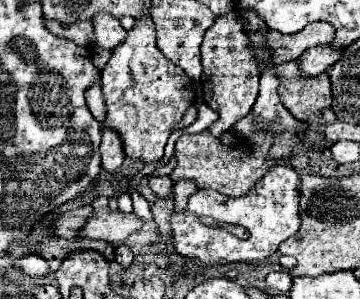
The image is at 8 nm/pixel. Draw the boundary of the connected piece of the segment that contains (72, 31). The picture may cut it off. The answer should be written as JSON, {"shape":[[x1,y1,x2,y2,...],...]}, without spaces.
{"shape":[[47,20,47,28,51,34,57,34,59,38,69,38,69,40,77,42,79,46,93,46,95,44,93,24,89,20,67,24,67,26,63,26,61,22,55,22,55,20]]}

